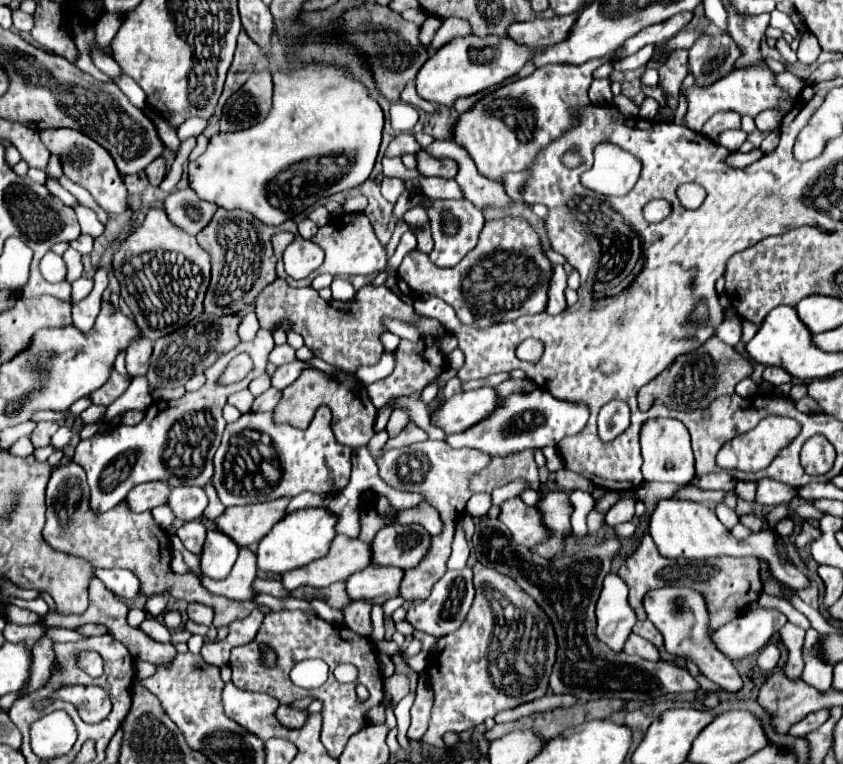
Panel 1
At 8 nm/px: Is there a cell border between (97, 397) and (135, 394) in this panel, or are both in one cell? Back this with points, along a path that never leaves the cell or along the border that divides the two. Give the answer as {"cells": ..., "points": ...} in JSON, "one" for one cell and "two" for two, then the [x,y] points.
{"cells":"two","points":[[107,408],[112,403],[114,403],[114,401],[117,401],[126,392],[126,389],[130,387],[130,383],[132,383],[133,378]]}

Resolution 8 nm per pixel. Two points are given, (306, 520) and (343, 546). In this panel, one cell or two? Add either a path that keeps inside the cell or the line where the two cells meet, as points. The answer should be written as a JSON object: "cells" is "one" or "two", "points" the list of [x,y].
{"cells":"two","points":[[280,578],[294,569],[305,567],[308,563],[326,556],[326,553],[330,550],[331,542],[333,542],[337,534]]}

